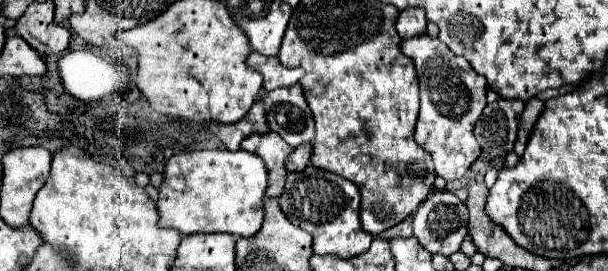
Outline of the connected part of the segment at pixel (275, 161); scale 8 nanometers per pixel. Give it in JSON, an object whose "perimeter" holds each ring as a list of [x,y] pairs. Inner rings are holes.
{"perimeter":[[[253,133],[247,139],[241,141],[241,149],[255,153],[263,159],[267,173],[269,173],[269,183],[267,183],[267,193],[265,197],[279,197],[285,185],[285,157],[289,155],[291,147],[275,133]]]}

